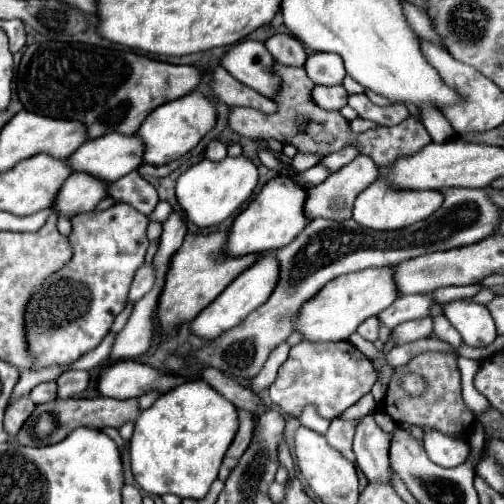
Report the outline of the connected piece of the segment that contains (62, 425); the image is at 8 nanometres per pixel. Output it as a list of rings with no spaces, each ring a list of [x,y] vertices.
[[[56,398],[54,402],[46,402],[34,408],[32,416],[26,420],[26,424],[22,426],[22,430],[18,432],[16,440],[22,446],[48,446],[48,444],[56,444],[62,442],[76,426],[88,426],[88,428],[106,428],[106,426],[114,426],[120,428],[124,422],[128,420],[136,420],[140,416],[140,408],[138,408],[138,400],[112,400],[112,398],[66,398],[60,400]]]

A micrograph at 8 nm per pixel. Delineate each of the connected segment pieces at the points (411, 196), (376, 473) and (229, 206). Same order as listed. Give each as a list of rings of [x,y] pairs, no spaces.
[[[380,178],[362,190],[354,202],[354,220],[360,226],[374,228],[374,230],[398,230],[406,228],[418,220],[426,220],[432,212],[442,206],[442,192],[440,190],[394,190],[390,184]]]
[[[372,414],[358,420],[352,446],[356,454],[356,466],[368,478],[368,482],[392,484],[392,472],[388,462],[390,434],[374,422]]]
[[[226,156],[220,162],[204,159],[194,166],[190,166],[178,180],[176,180],[176,198],[180,208],[184,210],[186,218],[196,224],[198,228],[210,228],[224,222],[232,216],[252,194],[258,182],[256,166],[246,158],[230,158]]]

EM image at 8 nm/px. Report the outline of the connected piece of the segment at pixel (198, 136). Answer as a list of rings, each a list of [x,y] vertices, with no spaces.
[[[198,90],[176,98],[172,102],[166,102],[164,106],[158,106],[140,126],[138,136],[144,140],[146,144],[146,152],[144,152],[144,164],[168,164],[180,156],[184,156],[186,152],[190,152],[216,124],[216,102],[206,98],[204,94],[200,94]]]

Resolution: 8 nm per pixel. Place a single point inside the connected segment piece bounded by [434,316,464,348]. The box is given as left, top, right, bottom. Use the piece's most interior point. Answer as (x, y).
(442, 329)

